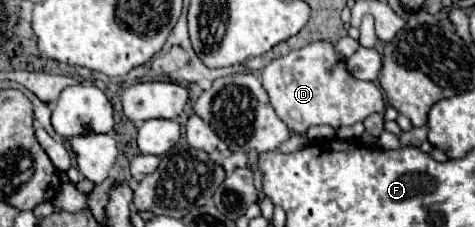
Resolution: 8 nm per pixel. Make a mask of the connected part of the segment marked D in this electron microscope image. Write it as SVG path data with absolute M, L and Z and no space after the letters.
M317 41L273 59L261 73L265 91L279 119L297 135L305 135L313 125L331 125L333 129L365 121L371 113L383 113L385 101L381 89L371 81L359 81L345 69L345 59L331 43Z

